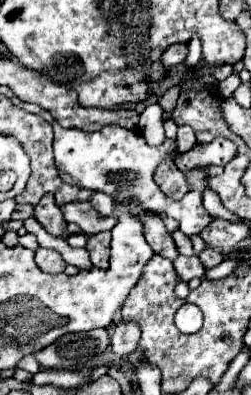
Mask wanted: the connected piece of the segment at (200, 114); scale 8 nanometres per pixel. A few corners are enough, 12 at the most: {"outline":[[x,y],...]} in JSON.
{"outline":[[184,91],[174,121],[198,143],[230,137],[212,91]]}

